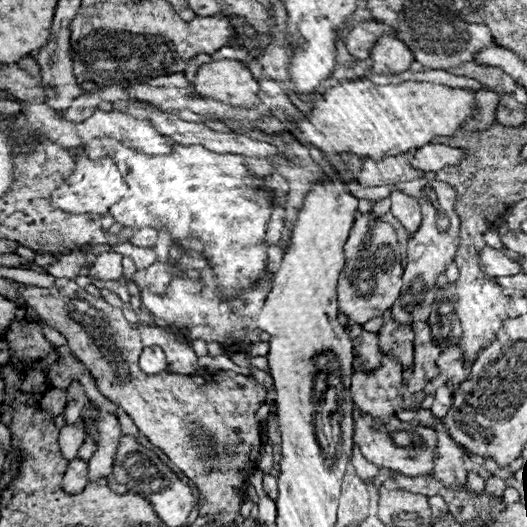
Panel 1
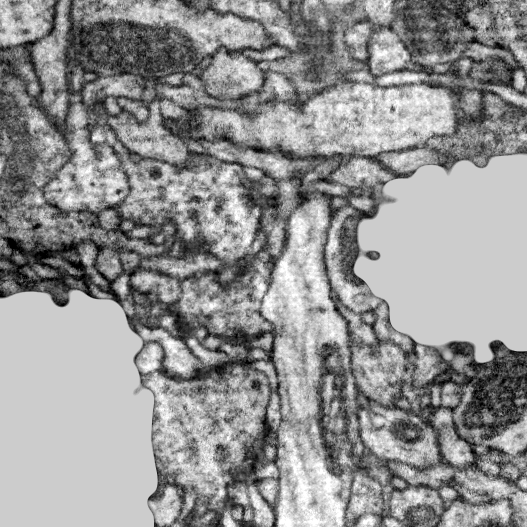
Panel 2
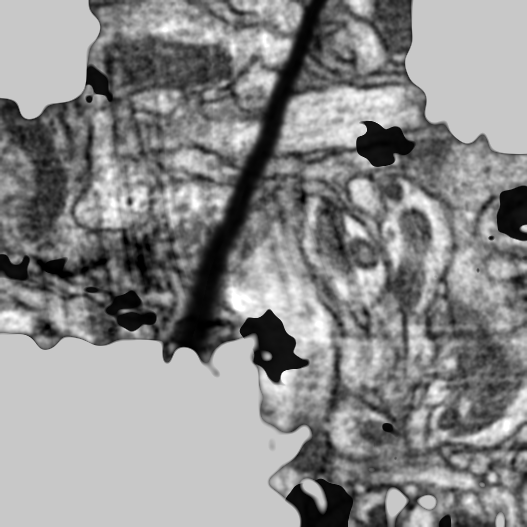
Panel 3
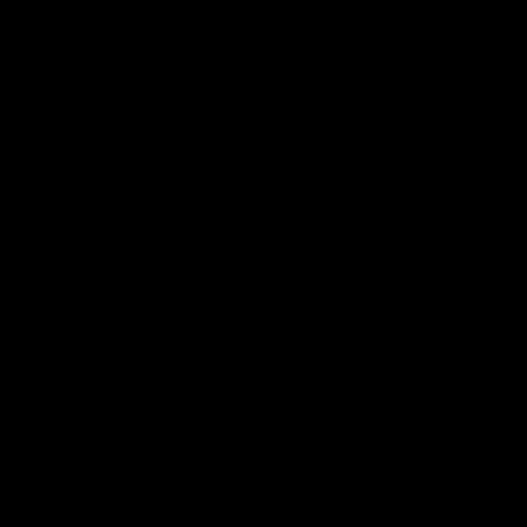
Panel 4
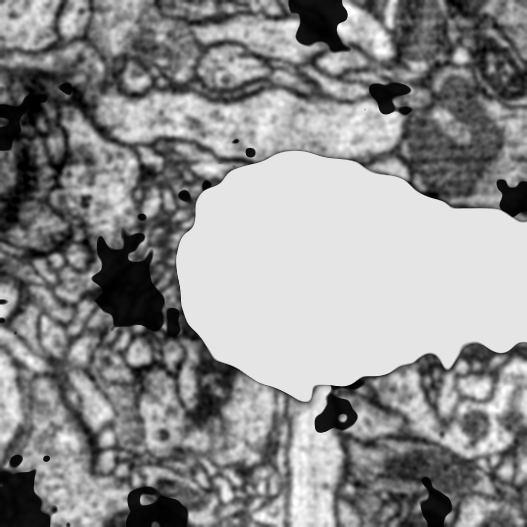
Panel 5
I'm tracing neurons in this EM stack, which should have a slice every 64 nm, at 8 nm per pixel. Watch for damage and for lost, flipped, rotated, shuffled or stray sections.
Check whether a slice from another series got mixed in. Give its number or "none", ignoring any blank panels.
none

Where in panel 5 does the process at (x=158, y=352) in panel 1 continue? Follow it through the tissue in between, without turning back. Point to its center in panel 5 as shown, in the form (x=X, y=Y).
(x=139, y=354)

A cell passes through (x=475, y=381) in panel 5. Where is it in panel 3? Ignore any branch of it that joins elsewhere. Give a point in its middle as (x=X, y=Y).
(x=438, y=393)

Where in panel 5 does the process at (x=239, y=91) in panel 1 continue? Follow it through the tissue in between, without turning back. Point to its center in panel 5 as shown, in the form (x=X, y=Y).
(x=227, y=66)

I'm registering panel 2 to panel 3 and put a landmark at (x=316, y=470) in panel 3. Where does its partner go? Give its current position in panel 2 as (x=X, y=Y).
(x=354, y=471)

